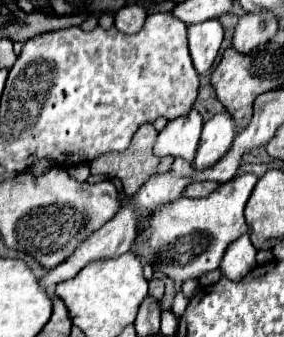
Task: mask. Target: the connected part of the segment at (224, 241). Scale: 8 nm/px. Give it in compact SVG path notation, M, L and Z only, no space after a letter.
M243 173L227 183L221 183L213 193L209 193L209 197L179 197L157 207L145 229L137 231L133 253L143 263L153 263L153 269L169 277L175 285L183 285L187 279L201 279L205 273L215 271L223 259L225 249L243 233L249 233L243 209L255 183L255 173Z

